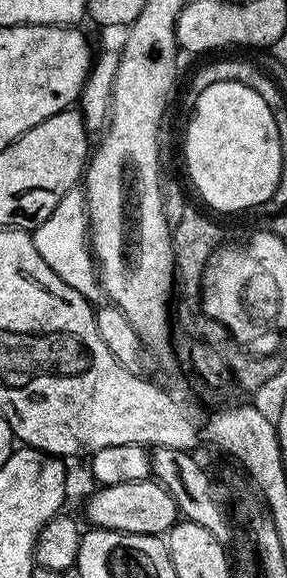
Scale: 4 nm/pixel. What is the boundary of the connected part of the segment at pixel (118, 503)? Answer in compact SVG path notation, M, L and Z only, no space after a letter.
M154 479L137 483L113 483L96 490L87 501L87 517L96 529L112 529L141 535L163 535L180 520L181 514L173 495L169 495L169 491L165 491L165 487L161 487Z

